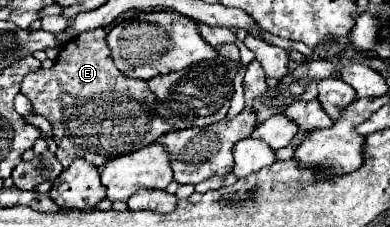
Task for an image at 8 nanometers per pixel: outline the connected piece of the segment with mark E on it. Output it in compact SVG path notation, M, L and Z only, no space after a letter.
M96 28L94 32L84 32L60 48L60 54L50 70L32 72L22 80L22 94L30 98L34 110L42 114L54 128L54 140L58 144L56 158L64 168L68 168L76 158L84 158L94 166L104 166L108 160L116 156L124 156L158 140L162 134L170 132L172 126L164 124L160 116L154 112L154 96L148 92L144 80L126 78L110 60L110 50L106 46L104 28Z

